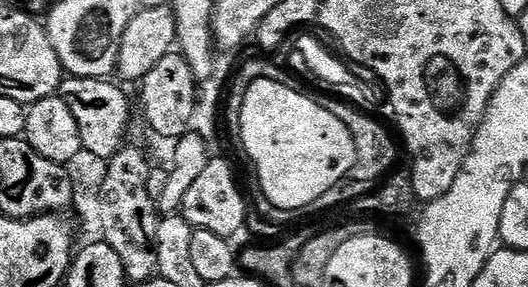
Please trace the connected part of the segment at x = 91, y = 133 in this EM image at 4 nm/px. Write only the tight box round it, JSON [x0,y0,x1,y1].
[59,77,129,160]

